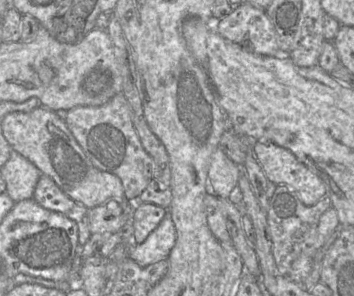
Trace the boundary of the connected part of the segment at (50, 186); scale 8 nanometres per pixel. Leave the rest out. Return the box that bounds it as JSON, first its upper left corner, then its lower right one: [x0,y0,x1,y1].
[32,175,92,244]

